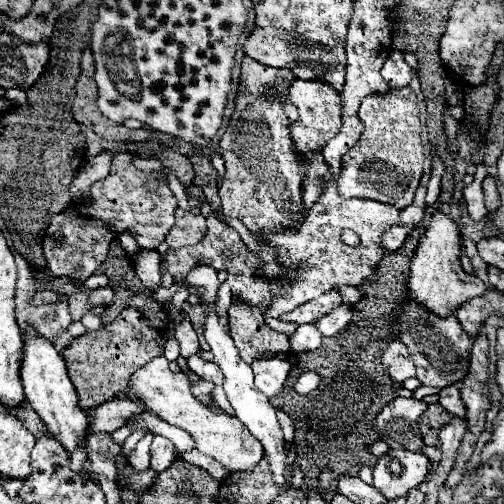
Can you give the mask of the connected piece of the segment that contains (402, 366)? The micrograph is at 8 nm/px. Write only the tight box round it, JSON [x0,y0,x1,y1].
[382,340,416,382]

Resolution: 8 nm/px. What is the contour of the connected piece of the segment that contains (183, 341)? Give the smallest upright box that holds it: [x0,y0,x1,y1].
[174,316,198,358]

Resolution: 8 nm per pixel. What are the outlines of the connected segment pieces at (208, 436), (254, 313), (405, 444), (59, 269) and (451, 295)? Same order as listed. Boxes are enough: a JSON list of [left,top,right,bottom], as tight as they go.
[[122,356,262,472],[228,300,290,364],[376,398,426,452],[44,152,178,282],[408,210,486,316]]

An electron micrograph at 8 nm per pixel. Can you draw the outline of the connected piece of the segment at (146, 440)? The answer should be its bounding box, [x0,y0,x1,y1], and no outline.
[128,432,152,470]

